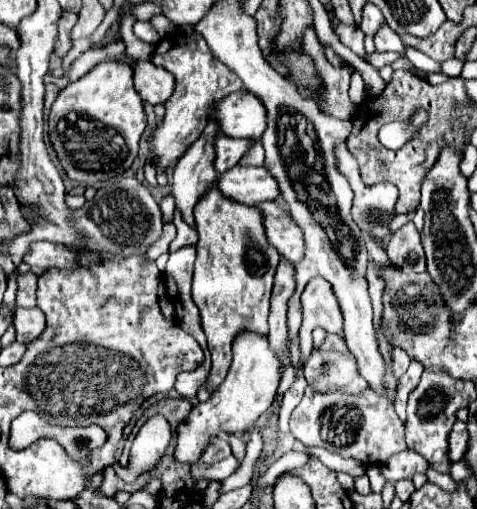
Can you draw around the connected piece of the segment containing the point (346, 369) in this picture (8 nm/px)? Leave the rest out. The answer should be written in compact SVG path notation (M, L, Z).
M326 337L320 347L312 349L306 359L304 377L316 391L344 391L358 395L368 387L356 371L356 363L340 337Z

